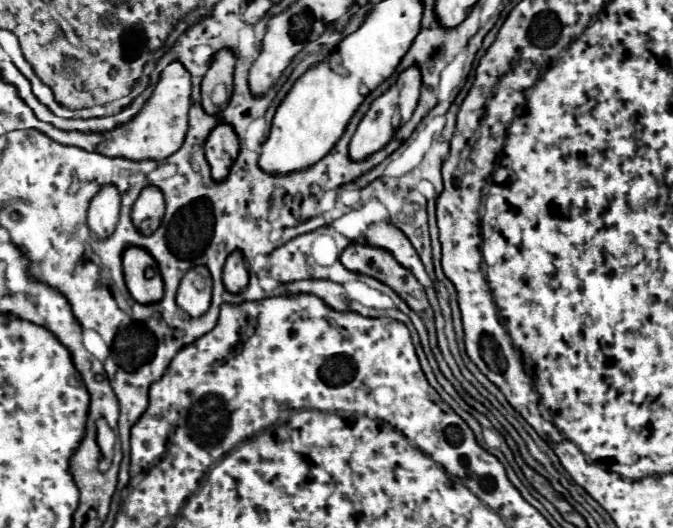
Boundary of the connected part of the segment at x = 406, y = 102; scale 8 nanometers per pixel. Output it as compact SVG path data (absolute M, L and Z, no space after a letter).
M410 67L410 69L406 69L406 71L402 71L402 73L398 75L398 81L396 81L384 95L380 95L378 99L372 101L368 113L366 113L364 119L360 121L356 133L354 133L352 141L350 141L350 149L348 149L350 159L352 159L352 161L364 161L364 159L368 159L372 153L376 153L376 151L380 151L382 147L386 147L388 141L390 141L392 135L394 135L394 127L392 127L392 117L394 117L394 113L400 113L402 121L406 123L406 121L412 117L412 111L416 109L418 95L420 95L420 71L418 71L418 67Z

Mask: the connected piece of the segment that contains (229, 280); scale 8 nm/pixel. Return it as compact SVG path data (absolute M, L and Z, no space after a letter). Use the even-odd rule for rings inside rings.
M234 251L224 265L222 281L228 293L240 293L248 285L248 269L244 265L244 259L238 251Z

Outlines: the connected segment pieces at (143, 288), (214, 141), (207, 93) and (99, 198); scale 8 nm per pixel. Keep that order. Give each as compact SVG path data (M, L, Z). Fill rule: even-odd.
M128 247L124 251L124 279L130 295L142 303L158 303L164 295L164 283L156 261L138 247Z
M218 125L210 133L204 151L206 151L206 159L212 169L212 179L218 183L224 181L230 173L232 163L236 161L236 155L238 155L238 137L232 131L232 127Z
M222 49L214 55L214 61L202 79L202 107L204 107L204 111L208 111L208 115L218 115L220 111L224 111L224 107L216 107L212 103L212 95L218 85L224 85L226 91L232 89L234 63L236 63L236 59L234 59L232 51L228 51L228 49Z
M112 185L102 187L102 191L92 199L90 209L88 209L90 231L96 237L106 239L116 229L118 213L120 213L120 195L118 195L116 187L112 187Z

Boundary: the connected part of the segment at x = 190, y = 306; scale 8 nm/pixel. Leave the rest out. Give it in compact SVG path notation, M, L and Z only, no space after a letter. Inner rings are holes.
M194 267L190 269L176 295L178 307L192 319L198 319L204 315L210 307L210 297L212 297L212 277L206 267Z

